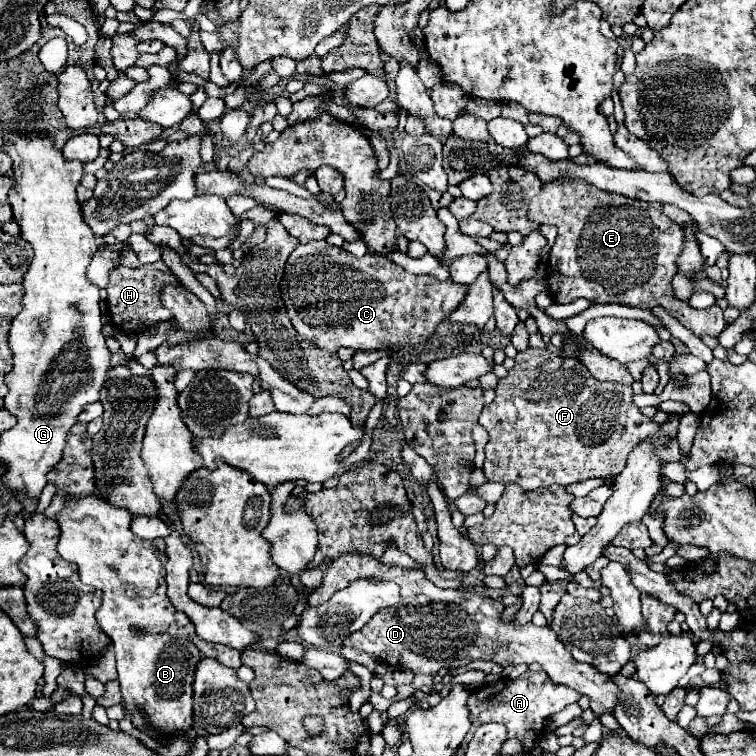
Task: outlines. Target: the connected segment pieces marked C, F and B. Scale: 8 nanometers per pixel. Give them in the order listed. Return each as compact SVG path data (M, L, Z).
M324 240L300 244L290 254L280 288L296 332L328 352L336 352L340 346L380 350L422 344L468 292L466 284L410 274L386 256L356 258Z
M528 348L524 352L518 352L516 356L516 366L508 372L506 378L498 380L498 386L496 386L496 398L492 404L488 404L484 408L484 412L480 414L480 424L490 432L490 440L486 444L486 462L482 466L484 470L484 476L488 482L500 482L504 486L520 486L524 490L536 490L536 488L542 488L542 486L550 486L550 484L572 484L572 482L584 482L584 480L590 480L590 478L604 478L608 480L610 476L618 476L622 470L624 470L624 464L626 464L626 458L628 454L632 452L632 448L636 448L636 444L642 444L644 440L648 440L650 436L654 436L656 432L660 432L662 424L654 422L652 418L644 416L640 412L640 408L632 402L632 388L626 386L626 384L616 384L616 382L600 382L596 380L588 368L584 368L584 364L580 364L580 360L576 358L562 358L562 356L556 356L552 354L548 348Z
M86 496L82 500L66 498L66 508L56 518L60 524L58 554L66 562L74 562L78 566L78 574L84 584L102 590L102 606L96 612L96 620L114 644L122 700L126 710L132 712L132 722L138 728L152 726L160 734L184 732L192 726L192 684L202 652L192 642L196 636L192 622L188 616L172 608L166 596L166 555L160 553L154 542L140 540L132 534L132 518L134 516L128 510L114 508L96 496Z

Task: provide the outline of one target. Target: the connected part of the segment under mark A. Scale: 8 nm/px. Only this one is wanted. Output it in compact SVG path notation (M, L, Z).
M526 672L516 680L500 678L494 684L486 684L472 692L468 700L470 722L476 728L486 722L502 722L508 728L508 740L513 739L523 746L522 755L529 755L544 734L544 724L550 716L560 712L564 706L576 702L580 694L564 684L554 684L544 672Z

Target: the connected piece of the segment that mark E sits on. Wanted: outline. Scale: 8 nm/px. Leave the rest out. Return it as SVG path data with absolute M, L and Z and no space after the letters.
M552 180L530 202L528 218L558 228L548 256L548 284L558 304L588 298L598 304L618 302L636 308L662 306L696 336L714 336L728 326L720 306L696 309L672 296L670 280L684 246L684 232L660 212L660 204L604 192L586 180Z

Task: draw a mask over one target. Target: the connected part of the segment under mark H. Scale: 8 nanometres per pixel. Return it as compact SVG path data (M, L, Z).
M162 260L140 266L140 268L116 266L116 270L110 272L110 284L106 288L110 320L118 326L128 326L124 330L130 330L130 332L144 332L160 320L172 320L172 314L166 312L158 302L158 292L164 284L180 284L180 280L168 270L168 266Z

